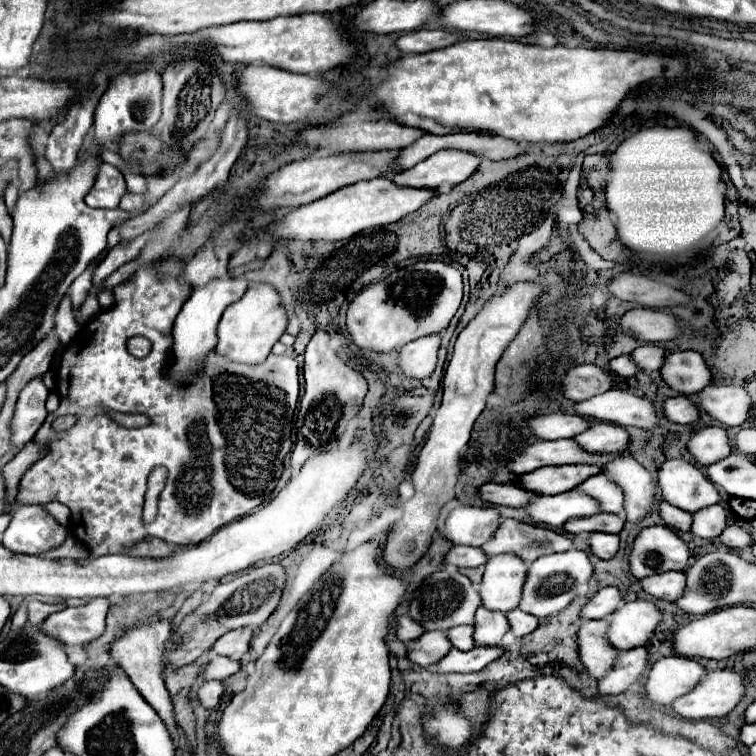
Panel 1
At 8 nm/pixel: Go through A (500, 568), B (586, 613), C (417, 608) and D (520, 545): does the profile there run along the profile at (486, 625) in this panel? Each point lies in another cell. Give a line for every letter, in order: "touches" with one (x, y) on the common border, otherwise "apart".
A: touches (493, 610)
B: apart
C: touches (474, 614)
D: apart

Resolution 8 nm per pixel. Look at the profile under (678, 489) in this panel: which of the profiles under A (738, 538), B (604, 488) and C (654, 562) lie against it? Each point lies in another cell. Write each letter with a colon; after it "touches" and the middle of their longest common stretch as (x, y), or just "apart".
A: apart
B: apart
C: apart

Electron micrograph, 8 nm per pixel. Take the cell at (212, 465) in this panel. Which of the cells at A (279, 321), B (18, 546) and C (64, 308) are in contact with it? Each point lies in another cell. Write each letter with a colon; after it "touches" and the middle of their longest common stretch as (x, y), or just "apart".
A: touches (240, 362)
B: touches (29, 503)
C: touches (74, 335)

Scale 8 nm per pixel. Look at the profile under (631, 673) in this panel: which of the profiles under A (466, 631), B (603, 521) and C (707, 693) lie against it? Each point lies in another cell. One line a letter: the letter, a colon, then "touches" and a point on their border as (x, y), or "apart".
A: apart
B: apart
C: apart

